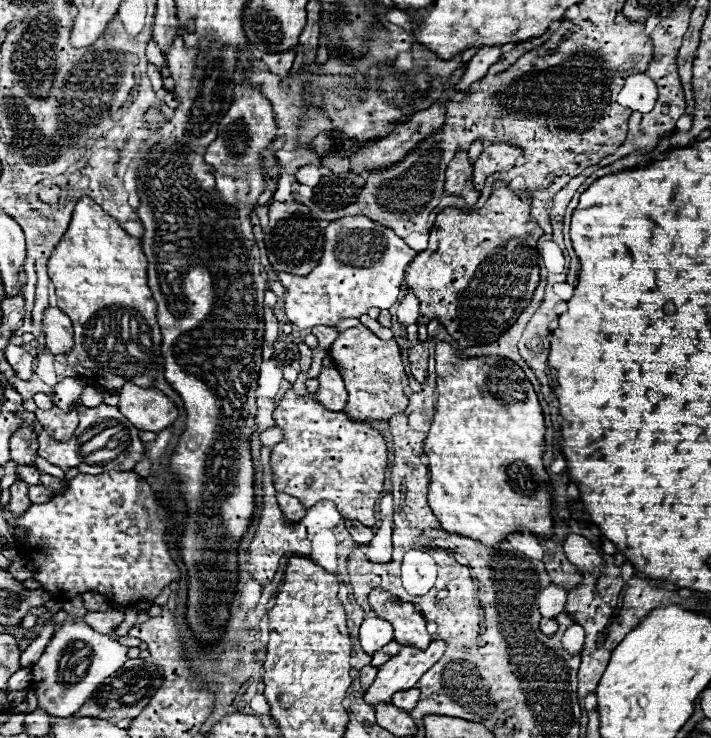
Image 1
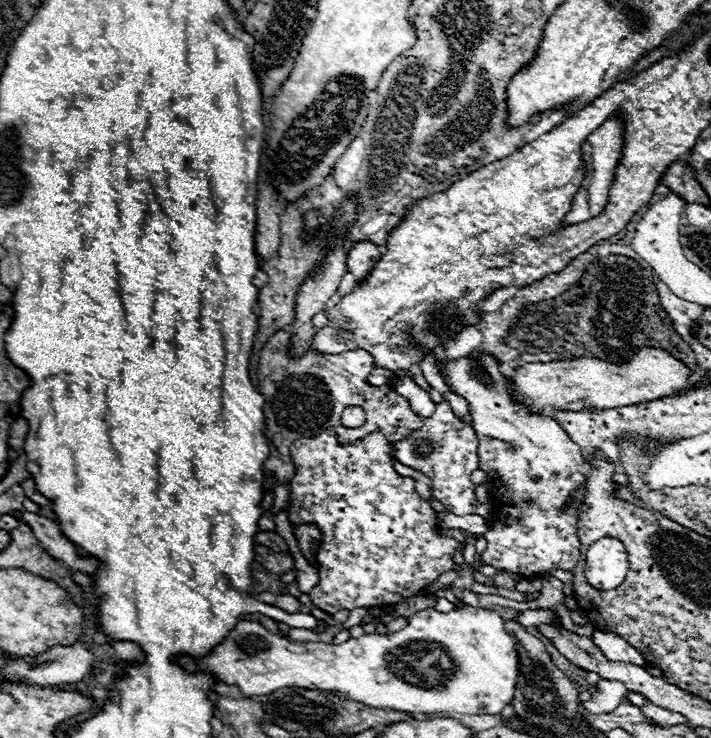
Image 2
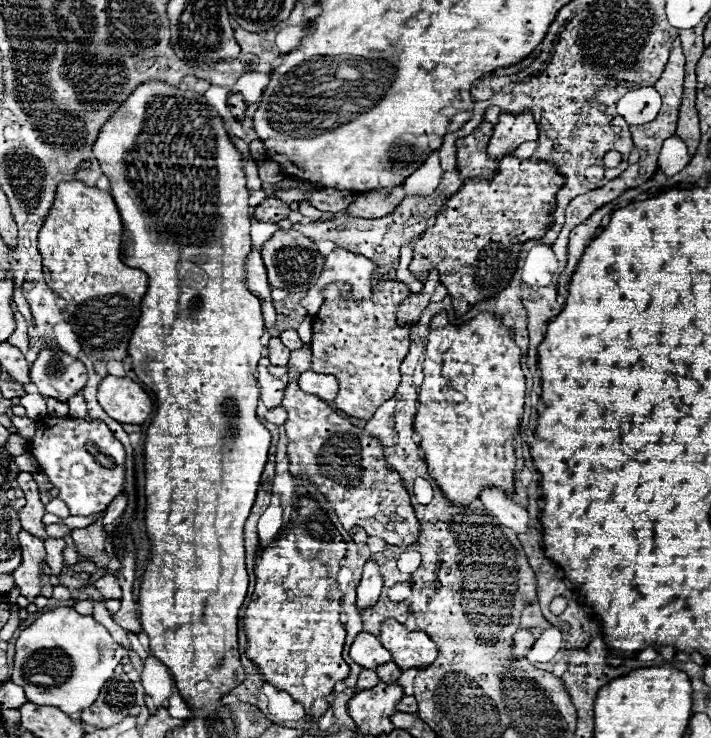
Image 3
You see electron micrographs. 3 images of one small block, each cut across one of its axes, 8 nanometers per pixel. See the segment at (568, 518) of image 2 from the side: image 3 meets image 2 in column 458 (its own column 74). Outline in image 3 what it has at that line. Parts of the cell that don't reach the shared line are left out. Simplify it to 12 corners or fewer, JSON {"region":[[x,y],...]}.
{"region":[[46,348],[30,380],[46,398],[68,402],[88,382],[86,366]]}

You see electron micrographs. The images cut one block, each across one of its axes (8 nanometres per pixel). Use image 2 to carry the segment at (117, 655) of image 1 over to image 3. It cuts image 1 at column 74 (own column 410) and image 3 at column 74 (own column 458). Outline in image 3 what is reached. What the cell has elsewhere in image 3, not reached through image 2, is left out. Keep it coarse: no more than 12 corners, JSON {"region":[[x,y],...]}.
{"region":[[56,608],[20,632],[10,680],[70,716],[122,656],[92,616]]}

